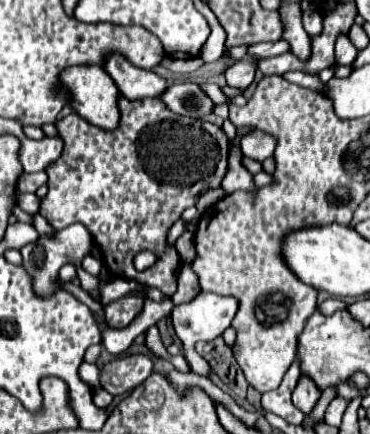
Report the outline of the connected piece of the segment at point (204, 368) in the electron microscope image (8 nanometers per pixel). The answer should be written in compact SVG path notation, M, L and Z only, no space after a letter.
M203 293L199 295L195 301L189 301L189 303L183 303L183 305L177 305L173 311L171 311L171 317L173 317L173 325L175 325L175 333L177 337L183 341L183 347L185 347L185 359L187 363L191 365L191 371L197 373L197 375L203 375L203 377L209 377L213 371L209 367L209 363L195 353L195 343L197 341L213 341L215 337L219 337L223 333L223 329L227 329L235 317L239 309L239 301L235 297L225 297L225 295L215 295L215 293Z

